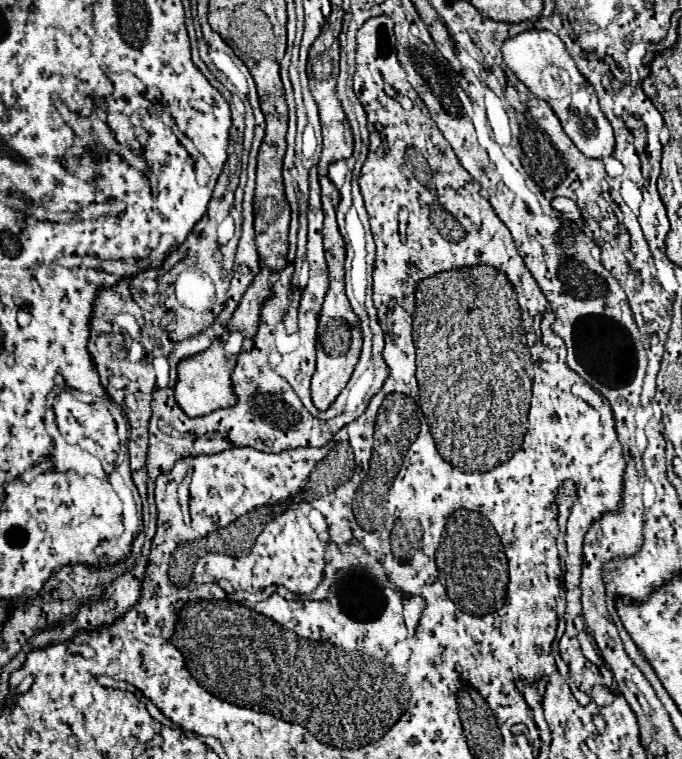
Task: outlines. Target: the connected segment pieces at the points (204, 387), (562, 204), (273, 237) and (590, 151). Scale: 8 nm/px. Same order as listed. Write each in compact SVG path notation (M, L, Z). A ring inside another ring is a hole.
M216 339L204 355L196 355L196 359L186 359L178 365L178 383L176 383L176 403L184 409L188 417L200 417L208 415L216 409L228 409L238 403L238 397L234 393L234 383L230 379L232 371L236 367L236 361L230 361L226 351L222 349L222 341Z
M554 197L550 201L550 205L554 211L558 211L558 219L562 223L558 229L558 237L570 237L570 235L584 231L586 219L576 201L572 201L568 197Z
M260 99L260 107L266 117L266 137L258 153L258 173L256 173L256 197L254 197L256 247L262 255L260 257L262 265L286 265L290 205L284 197L284 187L282 187L282 159L286 151L284 137L288 127L288 107L286 99Z
M526 30L504 43L504 61L532 93L552 107L564 133L586 157L604 159L614 153L612 125L598 107L594 87L578 73L566 45L557 35L547 30ZM549 85L554 85L554 91L562 91L562 97L554 97Z

